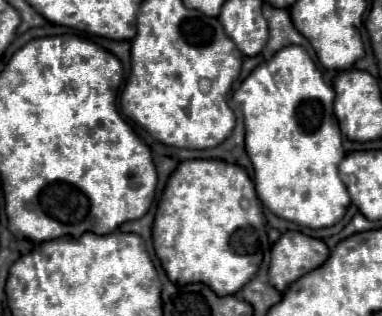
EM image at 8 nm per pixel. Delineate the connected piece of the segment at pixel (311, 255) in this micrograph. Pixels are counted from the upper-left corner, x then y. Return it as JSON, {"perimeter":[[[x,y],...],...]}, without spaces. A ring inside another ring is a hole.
{"perimeter":[[[285,231],[271,249],[269,281],[281,293],[299,277],[325,263],[329,247],[301,231]]]}

